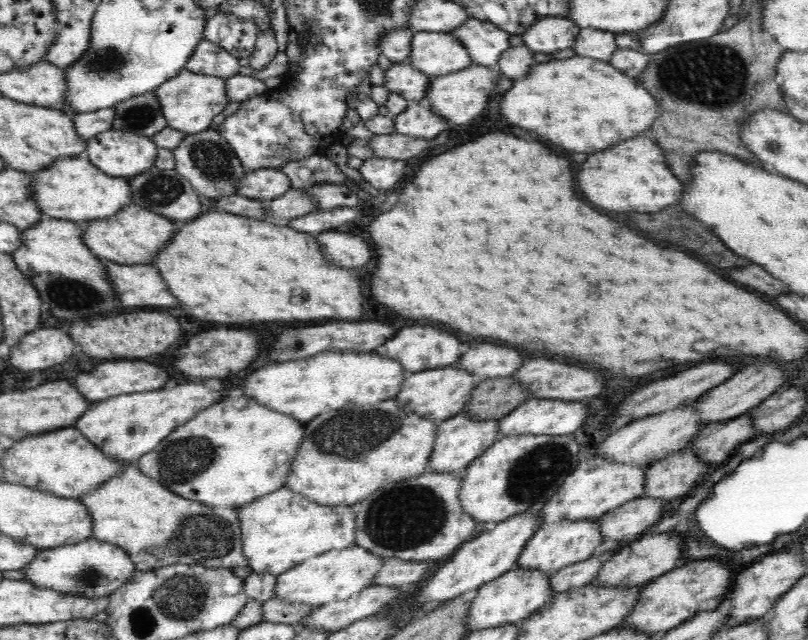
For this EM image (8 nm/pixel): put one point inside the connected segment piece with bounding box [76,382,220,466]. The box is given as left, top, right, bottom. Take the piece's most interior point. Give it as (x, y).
(124, 428)

